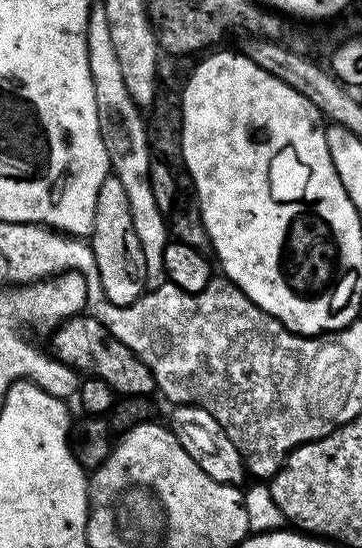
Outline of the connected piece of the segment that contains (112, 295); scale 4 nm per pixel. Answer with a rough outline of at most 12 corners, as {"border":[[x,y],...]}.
{"border":[[100,183],[88,244],[112,304],[147,292],[128,194]]}

